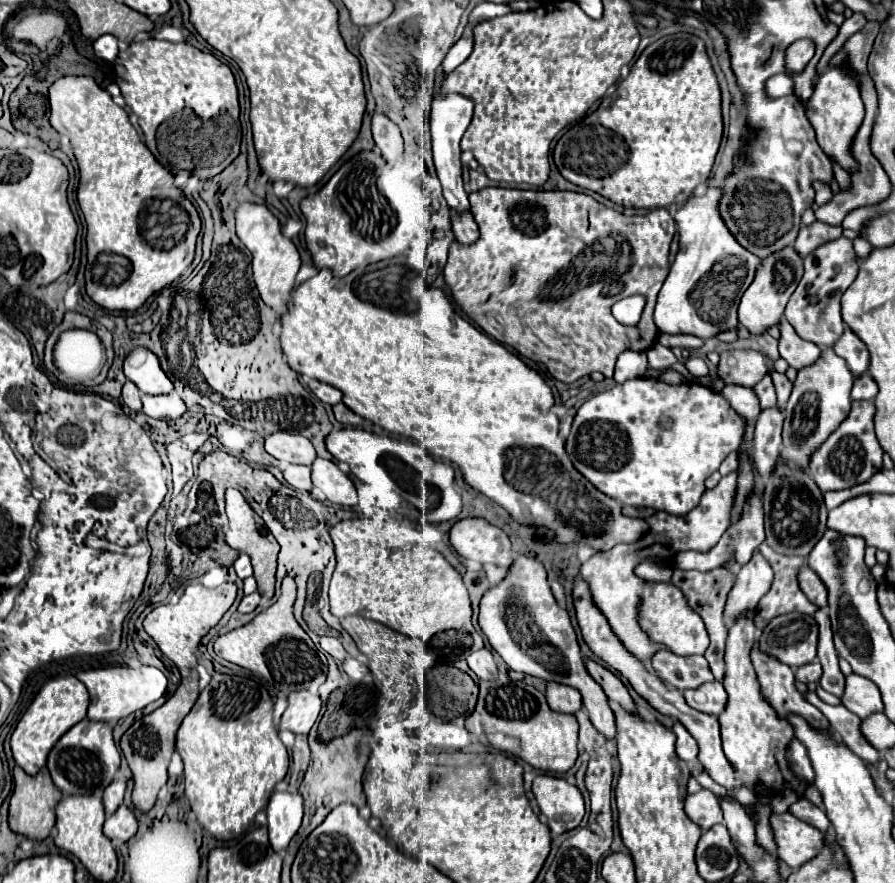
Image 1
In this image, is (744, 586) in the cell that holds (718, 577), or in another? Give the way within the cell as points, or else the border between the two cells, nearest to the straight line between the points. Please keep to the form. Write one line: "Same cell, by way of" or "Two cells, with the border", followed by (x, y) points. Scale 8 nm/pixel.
Two cells, with the border (728, 627), (726, 627), (724, 621), (723, 610), (727, 601), (727, 596), (729, 595), (729, 592), (733, 589), (736, 580), (735, 570)

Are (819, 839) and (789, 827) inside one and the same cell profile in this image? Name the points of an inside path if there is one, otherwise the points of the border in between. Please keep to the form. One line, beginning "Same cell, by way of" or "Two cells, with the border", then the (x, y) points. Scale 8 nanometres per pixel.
Same cell, by way of (797, 841)

